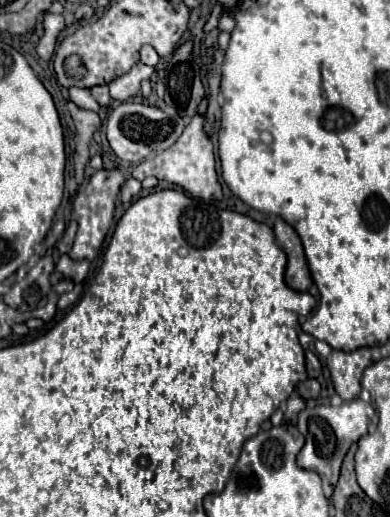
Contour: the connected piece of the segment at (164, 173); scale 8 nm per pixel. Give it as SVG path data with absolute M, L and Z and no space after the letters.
M194 116L192 122L186 126L184 134L178 138L178 142L174 146L170 146L168 150L156 154L154 158L148 158L144 162L140 162L132 176L136 180L144 180L146 176L156 176L158 180L176 184L180 188L184 188L192 197L204 202L219 202L223 198L222 186L218 182L218 174L216 174L216 160L214 160L214 144L210 140L210 136L204 130L204 116Z

